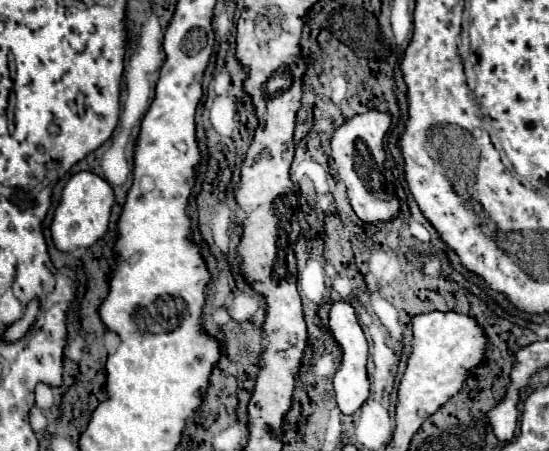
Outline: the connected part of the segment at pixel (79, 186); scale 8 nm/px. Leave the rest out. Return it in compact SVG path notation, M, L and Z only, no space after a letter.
M92 172L74 174L62 190L62 200L54 212L54 220L50 226L54 244L64 252L72 252L80 246L84 248L92 246L108 230L112 204L114 204L114 192L112 192L112 186L104 178Z

